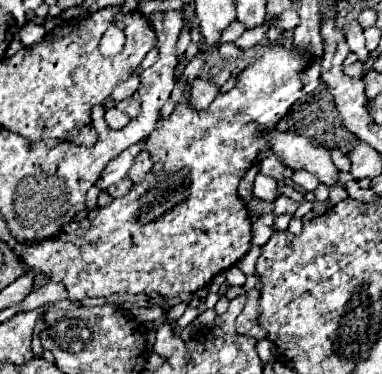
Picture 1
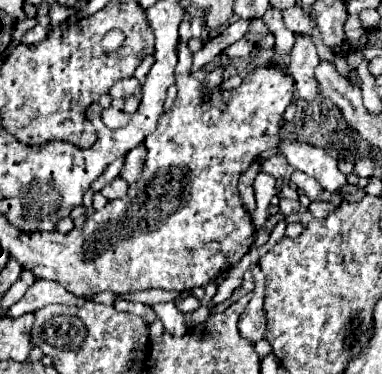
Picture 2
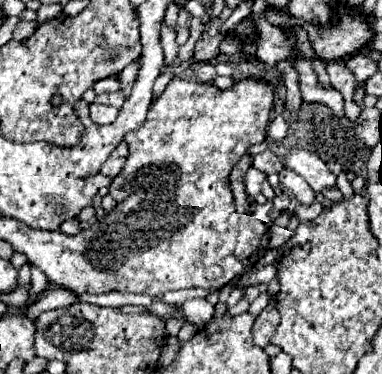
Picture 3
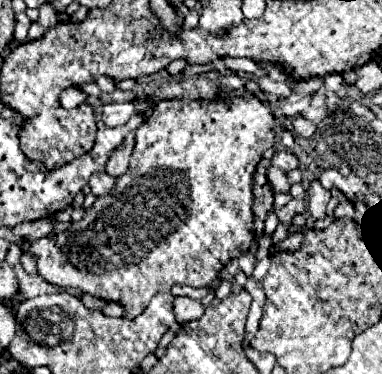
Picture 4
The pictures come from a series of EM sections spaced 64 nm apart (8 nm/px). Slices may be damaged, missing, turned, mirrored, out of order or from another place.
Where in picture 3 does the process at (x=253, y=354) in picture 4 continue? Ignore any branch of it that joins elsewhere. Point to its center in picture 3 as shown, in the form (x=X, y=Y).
(x=282, y=365)

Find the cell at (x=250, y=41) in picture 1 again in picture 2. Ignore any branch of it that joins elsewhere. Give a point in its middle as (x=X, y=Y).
(x=257, y=31)

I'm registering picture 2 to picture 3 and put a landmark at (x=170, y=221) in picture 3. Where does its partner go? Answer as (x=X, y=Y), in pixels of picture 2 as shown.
(x=157, y=218)

